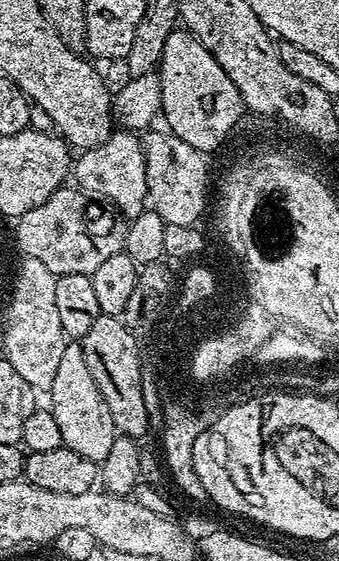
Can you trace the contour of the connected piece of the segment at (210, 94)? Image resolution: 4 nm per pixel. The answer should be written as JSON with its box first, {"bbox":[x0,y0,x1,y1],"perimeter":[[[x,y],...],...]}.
{"bbox":[158,27,246,155],"perimeter":[[[183,27],[176,28],[166,39],[158,76],[162,121],[182,143],[190,143],[190,147],[205,155],[211,154],[211,149],[218,148],[231,135],[240,116],[246,113],[238,87],[230,83],[230,75],[218,67],[214,55],[202,47],[197,37]]]}

